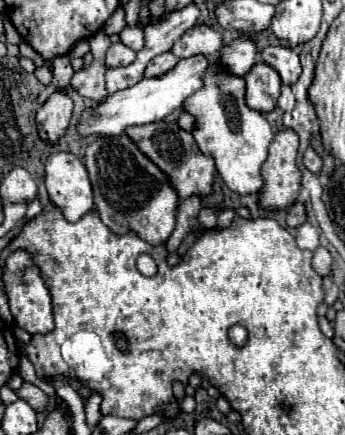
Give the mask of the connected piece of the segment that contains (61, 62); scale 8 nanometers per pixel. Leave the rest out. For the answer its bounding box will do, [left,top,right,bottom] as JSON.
[39,55,73,103]

